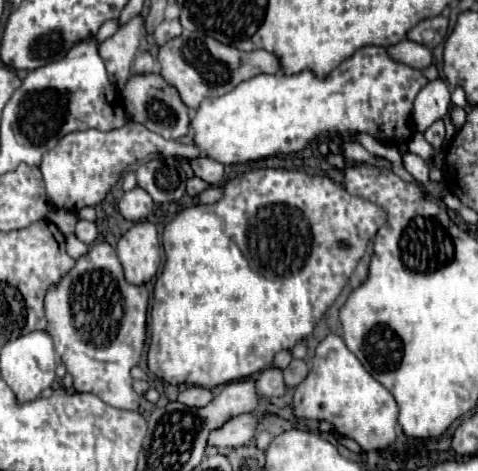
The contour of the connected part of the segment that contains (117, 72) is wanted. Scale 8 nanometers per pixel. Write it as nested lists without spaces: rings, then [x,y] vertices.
[[[139,14],[139,16],[131,18],[127,24],[119,26],[119,30],[111,38],[101,42],[101,46],[99,46],[99,52],[107,64],[109,78],[119,88],[123,88],[123,84],[127,82],[127,78],[131,74],[131,64],[133,64],[133,58],[137,54],[139,40],[143,34],[143,24],[145,24],[143,16]]]

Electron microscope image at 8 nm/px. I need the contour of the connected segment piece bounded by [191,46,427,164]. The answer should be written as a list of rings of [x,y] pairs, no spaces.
[[[365,46],[359,48],[351,58],[343,60],[323,80],[309,70],[295,76],[259,74],[219,98],[203,100],[203,104],[199,104],[195,116],[191,118],[193,144],[201,150],[203,156],[213,158],[221,164],[259,160],[277,152],[299,152],[321,134],[339,134],[343,138],[351,138],[355,132],[367,132],[381,142],[401,146],[413,136],[409,116],[413,110],[413,100],[425,84],[427,78],[421,70],[395,62],[381,46]]]

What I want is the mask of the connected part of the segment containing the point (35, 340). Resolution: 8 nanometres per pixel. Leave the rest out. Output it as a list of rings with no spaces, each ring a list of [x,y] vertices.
[[[45,330],[19,336],[17,340],[7,342],[1,350],[1,378],[15,392],[19,402],[35,400],[41,394],[41,390],[49,388],[55,380],[55,368],[57,368],[57,362],[55,362],[53,340]]]

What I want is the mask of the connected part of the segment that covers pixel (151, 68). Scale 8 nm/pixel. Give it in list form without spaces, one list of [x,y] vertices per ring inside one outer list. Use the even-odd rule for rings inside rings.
[[[143,52],[135,58],[135,64],[133,64],[133,72],[135,74],[145,74],[145,72],[155,72],[157,70],[157,60],[149,54],[149,52]]]

